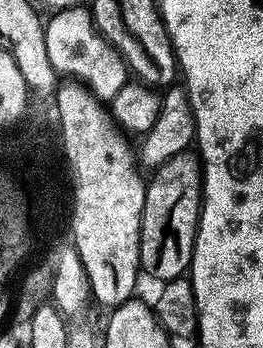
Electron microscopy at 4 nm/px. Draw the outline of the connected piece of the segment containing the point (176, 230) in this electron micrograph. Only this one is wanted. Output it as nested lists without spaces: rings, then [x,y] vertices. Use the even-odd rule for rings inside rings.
[[[185,150],[161,167],[155,168],[153,179],[147,180],[144,189],[144,212],[140,222],[140,266],[143,274],[152,279],[167,281],[179,279],[191,268],[192,250],[196,244],[196,230],[200,224],[200,204],[204,197],[204,172],[199,154]]]

